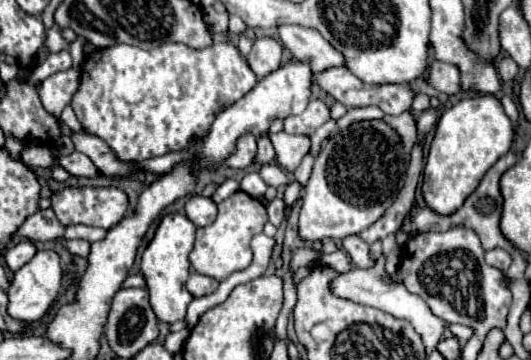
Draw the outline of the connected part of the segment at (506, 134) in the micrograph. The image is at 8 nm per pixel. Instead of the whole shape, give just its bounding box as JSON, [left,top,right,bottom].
[422,95,514,215]

